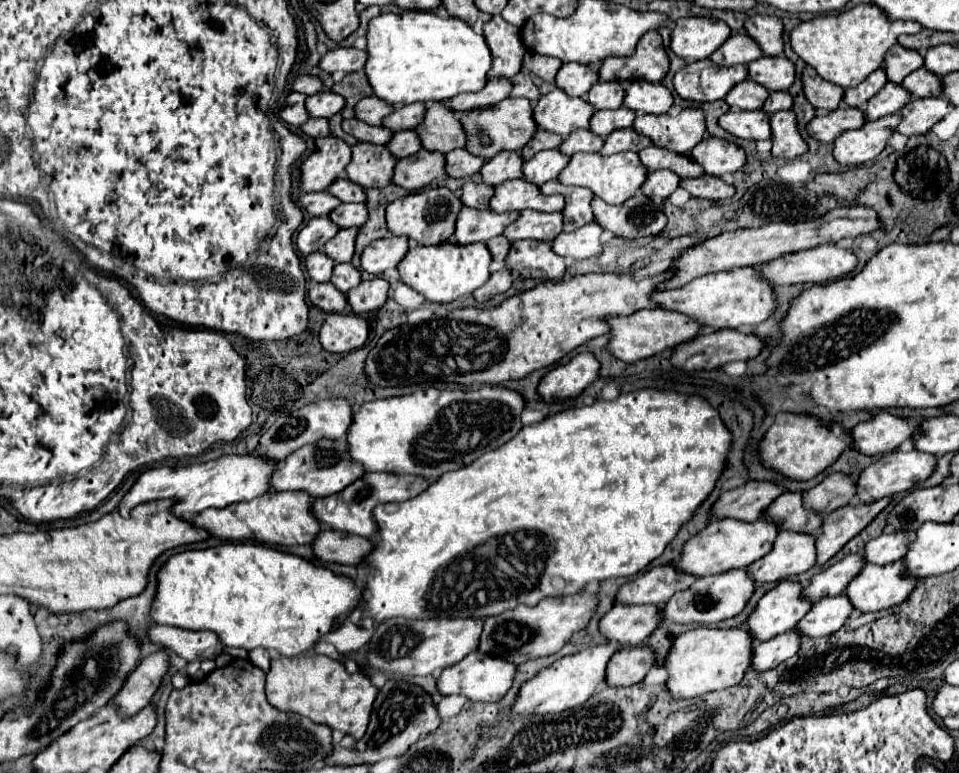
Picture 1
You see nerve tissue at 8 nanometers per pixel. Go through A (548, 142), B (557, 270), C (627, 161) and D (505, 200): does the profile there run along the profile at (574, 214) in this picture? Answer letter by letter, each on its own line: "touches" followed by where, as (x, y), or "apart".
A: apart
B: apart
C: touches (576, 185)
D: touches (553, 194)

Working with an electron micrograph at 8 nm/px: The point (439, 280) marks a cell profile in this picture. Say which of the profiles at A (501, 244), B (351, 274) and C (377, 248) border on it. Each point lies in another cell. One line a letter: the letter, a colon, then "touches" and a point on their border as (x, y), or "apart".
A: touches (490, 255)
B: apart
C: touches (403, 255)

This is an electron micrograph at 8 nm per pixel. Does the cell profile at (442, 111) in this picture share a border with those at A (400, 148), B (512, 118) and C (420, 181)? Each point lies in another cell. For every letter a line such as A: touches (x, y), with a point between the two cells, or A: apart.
A: touches (417, 137)
B: touches (462, 129)
C: touches (432, 150)

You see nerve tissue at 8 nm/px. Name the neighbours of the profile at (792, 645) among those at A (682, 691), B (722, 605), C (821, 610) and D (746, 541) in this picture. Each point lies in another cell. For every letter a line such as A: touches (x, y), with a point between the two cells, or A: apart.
A: touches (752, 654)
B: apart
C: touches (800, 632)
D: apart

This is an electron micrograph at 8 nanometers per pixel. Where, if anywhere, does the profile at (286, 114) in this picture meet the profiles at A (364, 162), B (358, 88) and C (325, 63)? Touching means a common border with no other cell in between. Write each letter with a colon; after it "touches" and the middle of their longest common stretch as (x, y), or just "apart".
A: apart
B: apart
C: apart

